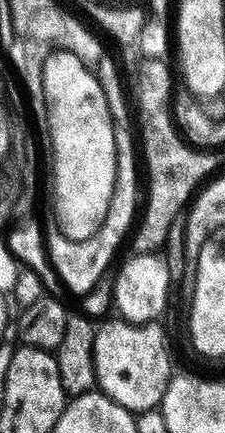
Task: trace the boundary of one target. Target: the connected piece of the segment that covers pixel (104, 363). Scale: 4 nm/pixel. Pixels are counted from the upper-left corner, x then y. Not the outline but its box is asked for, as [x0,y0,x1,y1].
[94,318,170,413]

